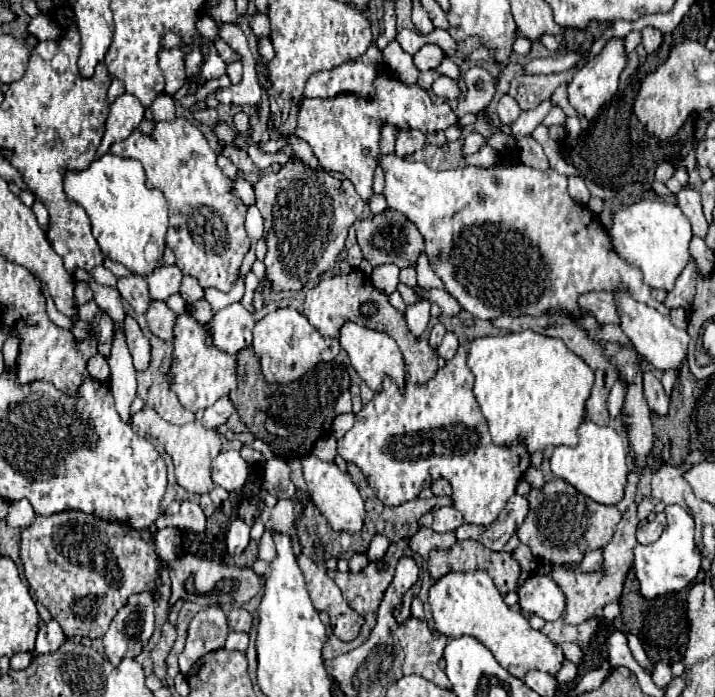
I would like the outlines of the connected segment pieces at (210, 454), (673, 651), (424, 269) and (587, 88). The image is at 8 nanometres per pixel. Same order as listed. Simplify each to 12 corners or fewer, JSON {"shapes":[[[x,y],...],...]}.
{"shapes":[[[144,407],[132,425],[164,445],[176,481],[210,493],[210,463],[220,453],[216,429],[200,419],[164,421]],[[630,571],[624,629],[652,661],[674,665],[688,647],[684,593],[646,601]],[[424,253],[416,261],[417,285],[444,289],[442,279],[432,271]],[[612,39],[568,85],[570,105],[592,119],[626,67],[622,39]]]}

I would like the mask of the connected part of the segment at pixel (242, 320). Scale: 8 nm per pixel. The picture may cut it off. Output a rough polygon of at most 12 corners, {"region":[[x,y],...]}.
{"region":[[242,303],[216,311],[214,345],[236,355],[252,343],[256,319]]}

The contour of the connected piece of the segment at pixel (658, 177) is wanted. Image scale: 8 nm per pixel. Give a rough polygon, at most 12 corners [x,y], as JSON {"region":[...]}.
{"region":[[664,162],[656,169],[655,181],[666,183],[675,168]]}

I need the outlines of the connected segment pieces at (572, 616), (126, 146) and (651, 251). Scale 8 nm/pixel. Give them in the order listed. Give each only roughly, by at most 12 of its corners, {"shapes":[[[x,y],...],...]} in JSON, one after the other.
{"shapes":[[[628,453],[628,481],[602,571],[552,567],[572,625],[616,603],[636,547],[640,469]],[[186,119],[134,131],[138,159],[170,205],[166,247],[184,275],[230,291],[248,207]],[[674,203],[612,215],[614,251],[652,289],[672,291],[692,229]]]}

